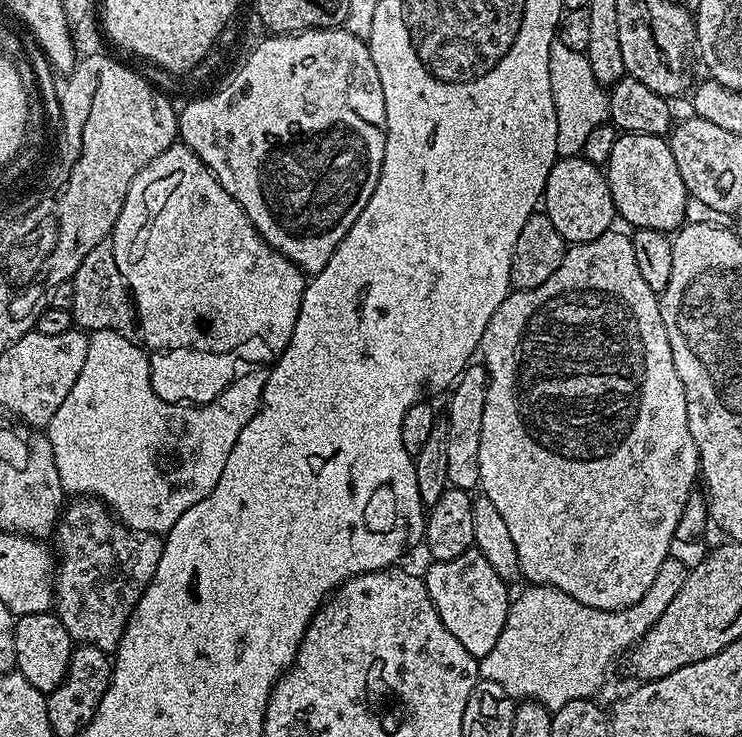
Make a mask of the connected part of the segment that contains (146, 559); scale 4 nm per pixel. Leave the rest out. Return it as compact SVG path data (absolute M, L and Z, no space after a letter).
M101 500L73 501L65 507L54 529L54 548L58 553L54 614L77 645L98 646L112 654L140 595L158 570L164 541L155 532L130 530Z

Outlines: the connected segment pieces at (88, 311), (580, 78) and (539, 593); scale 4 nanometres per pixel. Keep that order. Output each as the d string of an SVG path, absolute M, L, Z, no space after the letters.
M111 239L98 242L86 258L82 258L82 266L78 266L76 275L71 279L74 286L74 302L70 309L73 325L77 329L89 333L98 330L114 330L118 334L132 338L138 332L138 317L132 303L132 293L122 278L122 270L118 270L118 262L114 262L114 250Z
M554 42L550 46L550 90L554 94L554 110L558 114L557 157L579 156L586 146L586 137L598 126L609 123L608 92L605 85L594 78L590 62L584 52L570 50L570 46Z
M670 558L658 570L658 578L654 584L636 604L629 608L619 608L617 612L603 612L597 608L584 606L570 594L549 584L538 584L525 587L520 597L513 599L508 605L506 626L502 626L502 634L498 634L498 642L494 642L494 650L490 654L479 657L480 675L485 680L498 682L506 694L510 694L517 701L535 700L536 703L549 710L566 706L566 702L575 700L590 700L597 694L596 691L604 684L608 676L608 667L615 662L616 656L623 657L628 649L641 640L658 618L662 618L662 610L674 602L674 594L684 585L686 564L676 558Z

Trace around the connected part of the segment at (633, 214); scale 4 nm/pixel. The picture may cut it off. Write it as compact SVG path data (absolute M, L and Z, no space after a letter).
M645 132L617 135L614 150L610 150L606 175L617 217L632 224L633 229L649 228L672 234L685 223L690 197L665 137Z

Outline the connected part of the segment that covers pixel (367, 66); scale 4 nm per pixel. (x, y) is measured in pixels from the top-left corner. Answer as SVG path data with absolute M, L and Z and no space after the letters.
M311 28L305 32L291 34L272 34L255 45L256 48L248 56L248 61L240 68L240 73L225 86L221 92L213 96L204 96L201 100L192 100L178 112L178 136L184 147L195 154L205 166L214 173L216 180L242 206L246 218L258 230L258 234L276 252L281 252L287 260L293 260L305 274L315 274L326 266L330 254L346 238L350 226L354 226L354 218L362 214L366 202L370 202L370 194L374 194L374 186L378 186L378 174L382 170L382 158L386 150L386 102L382 98L382 82L378 82L378 70L374 70L374 58L370 58L370 50L365 41L359 40L348 29Z

